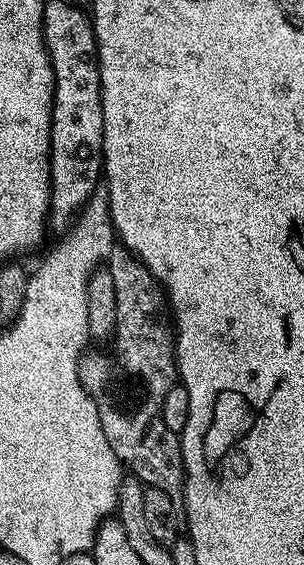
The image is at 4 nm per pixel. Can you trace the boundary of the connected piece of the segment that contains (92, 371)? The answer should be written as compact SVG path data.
M118 246L110 253L108 271L112 282L116 282L116 326L112 345L118 351L118 365L114 368L114 380L98 380L98 364L89 354L81 357L78 377L86 393L96 402L100 414L100 426L104 426L104 438L127 469L143 485L159 488L168 493L175 502L181 501L184 473L182 470L182 445L179 437L168 430L162 421L164 394L175 387L176 365L174 363L174 338L172 320L168 315L168 304L163 289L154 276L142 265L137 256L131 256L125 248Z

